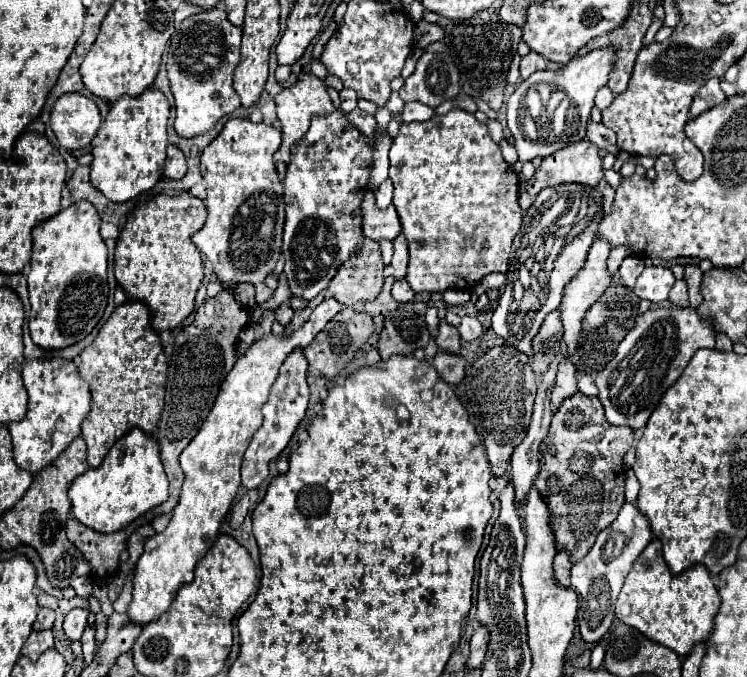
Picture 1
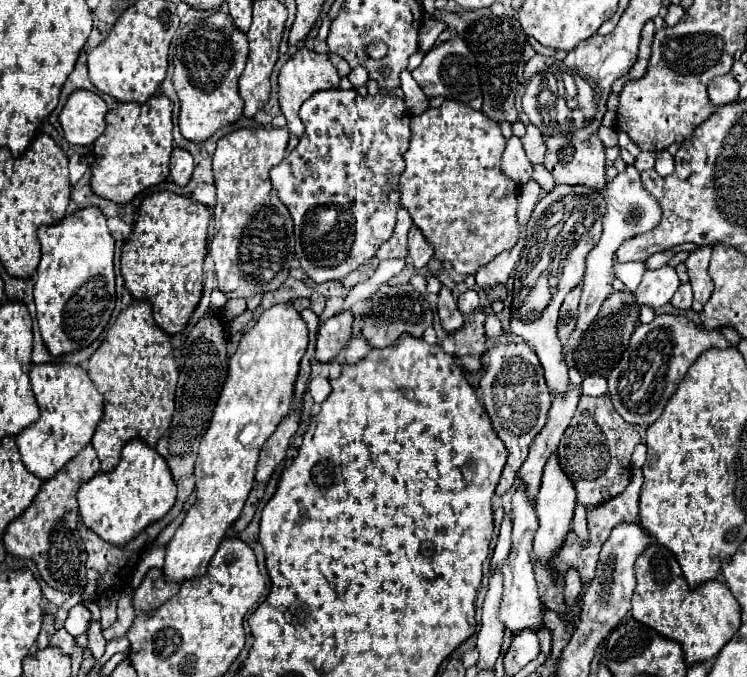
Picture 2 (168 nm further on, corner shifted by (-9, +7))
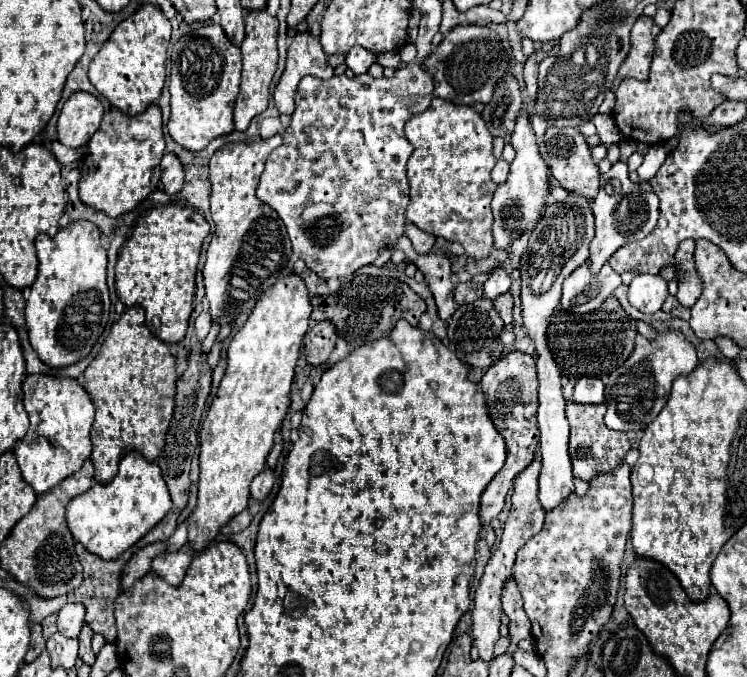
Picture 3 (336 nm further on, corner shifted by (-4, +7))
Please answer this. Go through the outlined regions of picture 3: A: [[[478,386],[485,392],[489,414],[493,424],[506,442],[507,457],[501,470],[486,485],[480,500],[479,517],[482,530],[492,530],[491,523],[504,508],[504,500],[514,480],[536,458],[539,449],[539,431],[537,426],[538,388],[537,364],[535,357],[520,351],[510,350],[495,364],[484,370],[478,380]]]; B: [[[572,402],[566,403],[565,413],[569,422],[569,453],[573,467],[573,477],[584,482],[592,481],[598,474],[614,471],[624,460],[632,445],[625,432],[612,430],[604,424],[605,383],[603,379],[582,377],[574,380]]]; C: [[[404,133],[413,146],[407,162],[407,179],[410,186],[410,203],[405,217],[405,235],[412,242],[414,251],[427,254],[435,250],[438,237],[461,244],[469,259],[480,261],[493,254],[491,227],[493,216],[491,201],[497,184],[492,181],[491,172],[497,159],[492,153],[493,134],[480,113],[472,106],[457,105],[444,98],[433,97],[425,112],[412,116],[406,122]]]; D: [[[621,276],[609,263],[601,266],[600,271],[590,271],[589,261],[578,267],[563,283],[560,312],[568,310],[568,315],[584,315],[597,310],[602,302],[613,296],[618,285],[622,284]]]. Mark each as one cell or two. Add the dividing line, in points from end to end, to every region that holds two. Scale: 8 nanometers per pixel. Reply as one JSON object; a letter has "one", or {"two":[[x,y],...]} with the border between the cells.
{"A":"one","B":{"two":[[572,402],[588,403],[604,403]]},"C":{"two":[[407,223],[413,223],[437,237]]},"D":"one"}

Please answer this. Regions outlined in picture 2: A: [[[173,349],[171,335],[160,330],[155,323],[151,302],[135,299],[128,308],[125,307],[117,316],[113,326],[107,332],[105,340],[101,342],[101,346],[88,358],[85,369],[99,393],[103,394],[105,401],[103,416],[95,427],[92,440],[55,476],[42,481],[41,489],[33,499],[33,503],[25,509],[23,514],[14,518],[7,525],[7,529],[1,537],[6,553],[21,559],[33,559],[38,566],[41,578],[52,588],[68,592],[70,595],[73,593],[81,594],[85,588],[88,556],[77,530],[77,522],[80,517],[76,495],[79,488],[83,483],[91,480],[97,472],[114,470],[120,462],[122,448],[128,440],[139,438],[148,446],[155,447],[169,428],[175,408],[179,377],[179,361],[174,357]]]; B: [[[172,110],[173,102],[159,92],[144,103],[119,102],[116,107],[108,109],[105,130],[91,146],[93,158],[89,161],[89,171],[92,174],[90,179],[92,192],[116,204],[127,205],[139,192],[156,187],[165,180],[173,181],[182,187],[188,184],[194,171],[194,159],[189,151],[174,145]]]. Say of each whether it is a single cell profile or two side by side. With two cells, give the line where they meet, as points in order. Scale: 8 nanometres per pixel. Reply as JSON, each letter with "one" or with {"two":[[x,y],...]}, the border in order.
{"A":{"two":[[90,443],[98,458],[100,470]]},"B":{"two":[[174,145],[170,151],[168,161],[169,179]]}}

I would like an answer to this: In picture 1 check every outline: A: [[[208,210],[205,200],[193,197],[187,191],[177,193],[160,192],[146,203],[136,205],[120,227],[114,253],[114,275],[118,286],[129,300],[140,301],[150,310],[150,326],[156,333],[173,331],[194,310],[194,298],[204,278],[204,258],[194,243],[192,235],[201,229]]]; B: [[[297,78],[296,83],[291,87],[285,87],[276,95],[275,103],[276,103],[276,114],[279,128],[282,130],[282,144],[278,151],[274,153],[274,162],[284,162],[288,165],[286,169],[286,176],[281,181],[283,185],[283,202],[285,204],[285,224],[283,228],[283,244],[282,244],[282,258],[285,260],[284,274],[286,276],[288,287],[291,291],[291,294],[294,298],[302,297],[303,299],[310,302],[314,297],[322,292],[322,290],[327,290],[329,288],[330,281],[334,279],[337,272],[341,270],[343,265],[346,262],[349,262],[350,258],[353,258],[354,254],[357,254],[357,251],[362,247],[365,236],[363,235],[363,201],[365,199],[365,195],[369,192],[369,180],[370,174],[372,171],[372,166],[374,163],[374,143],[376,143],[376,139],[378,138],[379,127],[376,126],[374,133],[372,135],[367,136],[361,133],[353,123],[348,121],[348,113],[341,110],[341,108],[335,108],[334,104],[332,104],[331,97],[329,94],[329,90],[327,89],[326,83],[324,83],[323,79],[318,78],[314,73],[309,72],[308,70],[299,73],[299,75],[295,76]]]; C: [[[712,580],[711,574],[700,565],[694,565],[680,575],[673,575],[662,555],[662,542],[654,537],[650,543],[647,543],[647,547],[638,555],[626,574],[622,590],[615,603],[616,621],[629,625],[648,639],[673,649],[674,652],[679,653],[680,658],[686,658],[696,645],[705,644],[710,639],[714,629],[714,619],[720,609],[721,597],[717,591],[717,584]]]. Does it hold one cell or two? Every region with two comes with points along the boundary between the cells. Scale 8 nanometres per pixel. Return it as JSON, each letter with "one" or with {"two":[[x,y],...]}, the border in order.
{"A":"one","B":{"two":[[334,107],[327,113],[314,113],[310,117],[307,129],[291,147],[287,163]]},"C":"one"}

